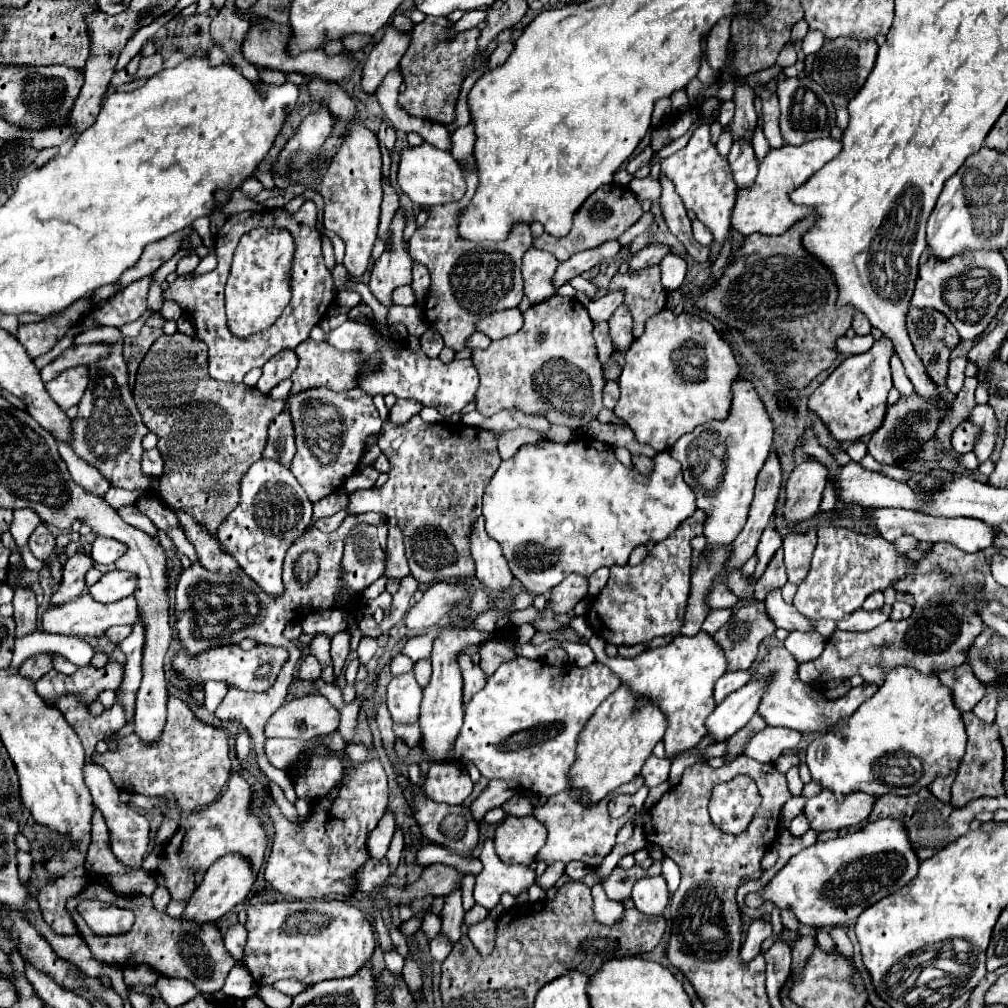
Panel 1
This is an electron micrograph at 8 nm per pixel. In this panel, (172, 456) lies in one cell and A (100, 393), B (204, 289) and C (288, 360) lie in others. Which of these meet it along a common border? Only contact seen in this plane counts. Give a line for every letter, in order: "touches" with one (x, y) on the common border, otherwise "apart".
A: touches (139, 412)
B: touches (207, 367)
C: touches (261, 392)

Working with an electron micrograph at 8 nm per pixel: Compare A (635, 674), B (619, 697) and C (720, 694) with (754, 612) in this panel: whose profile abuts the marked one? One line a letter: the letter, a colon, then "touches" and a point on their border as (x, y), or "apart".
A: touches (722, 651)
B: apart
C: touches (737, 670)

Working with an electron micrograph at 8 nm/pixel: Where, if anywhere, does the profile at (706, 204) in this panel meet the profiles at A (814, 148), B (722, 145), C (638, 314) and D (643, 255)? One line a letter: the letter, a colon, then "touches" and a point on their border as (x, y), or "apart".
A: touches (732, 208)
B: touches (718, 151)
C: apart
D: apart

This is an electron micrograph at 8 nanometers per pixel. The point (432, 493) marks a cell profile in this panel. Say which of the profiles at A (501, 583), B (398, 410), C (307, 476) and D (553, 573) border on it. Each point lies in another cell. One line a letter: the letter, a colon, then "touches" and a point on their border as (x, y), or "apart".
A: touches (470, 544)
B: touches (403, 423)
C: touches (380, 428)
D: touches (487, 485)

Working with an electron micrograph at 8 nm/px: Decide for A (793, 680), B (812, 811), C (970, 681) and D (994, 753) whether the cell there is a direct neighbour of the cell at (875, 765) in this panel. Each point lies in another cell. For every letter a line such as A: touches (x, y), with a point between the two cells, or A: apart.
A: touches (857, 708)
B: touches (847, 795)
C: touches (949, 690)
D: touches (966, 739)

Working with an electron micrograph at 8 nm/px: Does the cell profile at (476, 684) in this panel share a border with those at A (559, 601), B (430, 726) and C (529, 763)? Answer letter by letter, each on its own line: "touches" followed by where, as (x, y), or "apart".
A: apart
B: touches (462, 675)
C: touches (477, 691)

